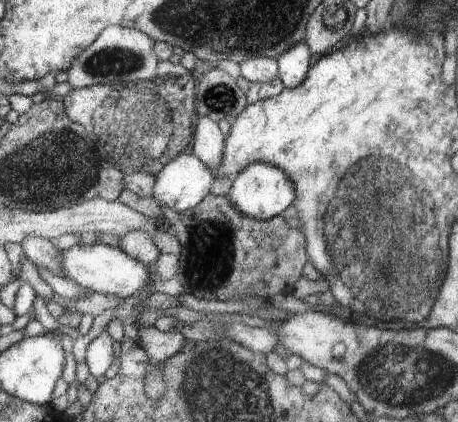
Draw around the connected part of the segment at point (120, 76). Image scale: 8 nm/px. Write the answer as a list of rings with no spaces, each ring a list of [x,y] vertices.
[[[110,26],[98,35],[98,39],[74,59],[67,70],[67,83],[73,88],[85,88],[98,84],[134,83],[139,80],[157,79],[158,57],[154,53],[155,41],[145,32],[134,28]]]

